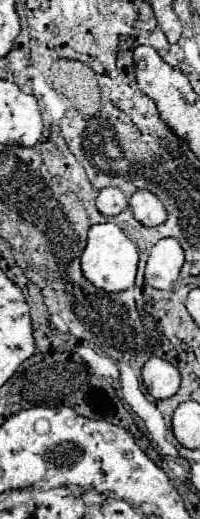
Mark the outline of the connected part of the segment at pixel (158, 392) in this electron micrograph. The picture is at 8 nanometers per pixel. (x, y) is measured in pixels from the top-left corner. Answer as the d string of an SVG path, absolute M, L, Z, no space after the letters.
M150 358L142 368L142 382L154 398L170 398L180 388L180 372L162 358Z

